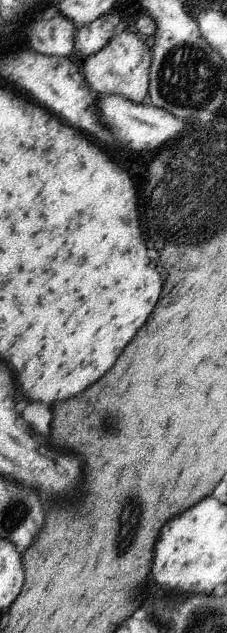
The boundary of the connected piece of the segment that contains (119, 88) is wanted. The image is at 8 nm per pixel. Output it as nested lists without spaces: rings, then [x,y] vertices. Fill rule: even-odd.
[[[122,29],[118,32],[106,47],[102,47],[98,53],[86,56],[83,75],[89,88],[100,99],[108,95],[122,95],[134,103],[143,103],[148,95],[148,71],[150,71],[150,47],[138,39],[138,35],[132,35]]]

